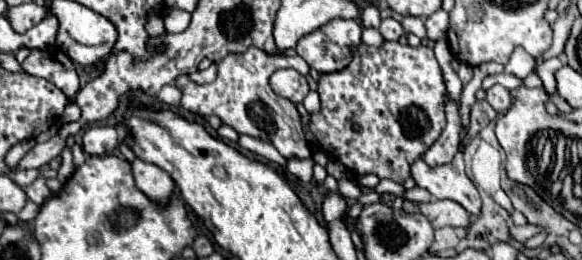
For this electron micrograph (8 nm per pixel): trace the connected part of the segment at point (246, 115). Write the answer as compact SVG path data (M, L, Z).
M251 47L247 53L241 55L229 55L221 63L217 63L219 73L217 79L209 85L197 85L191 83L187 75L177 77L177 85L183 91L181 107L191 113L201 115L217 115L223 125L233 127L237 133L247 133L255 139L269 141L275 145L275 149L285 159L309 159L311 149L305 139L305 131L301 127L299 111L289 99L283 99L275 95L275 91L269 85L269 77L279 69L297 69L299 73L309 73L307 63L299 59L299 55L293 57L271 57L263 53L261 49Z

